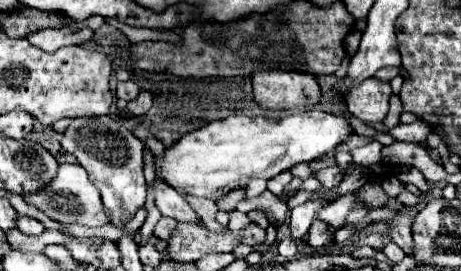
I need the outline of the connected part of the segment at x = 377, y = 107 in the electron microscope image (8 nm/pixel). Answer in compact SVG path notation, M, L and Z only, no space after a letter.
M365 79L359 87L349 91L347 109L363 123L381 123L389 111L391 87L377 79Z

